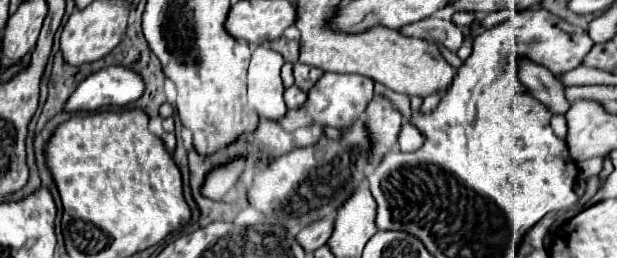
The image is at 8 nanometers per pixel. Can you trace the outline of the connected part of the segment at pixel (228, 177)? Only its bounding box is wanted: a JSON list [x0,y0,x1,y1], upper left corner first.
[202,161,246,201]

